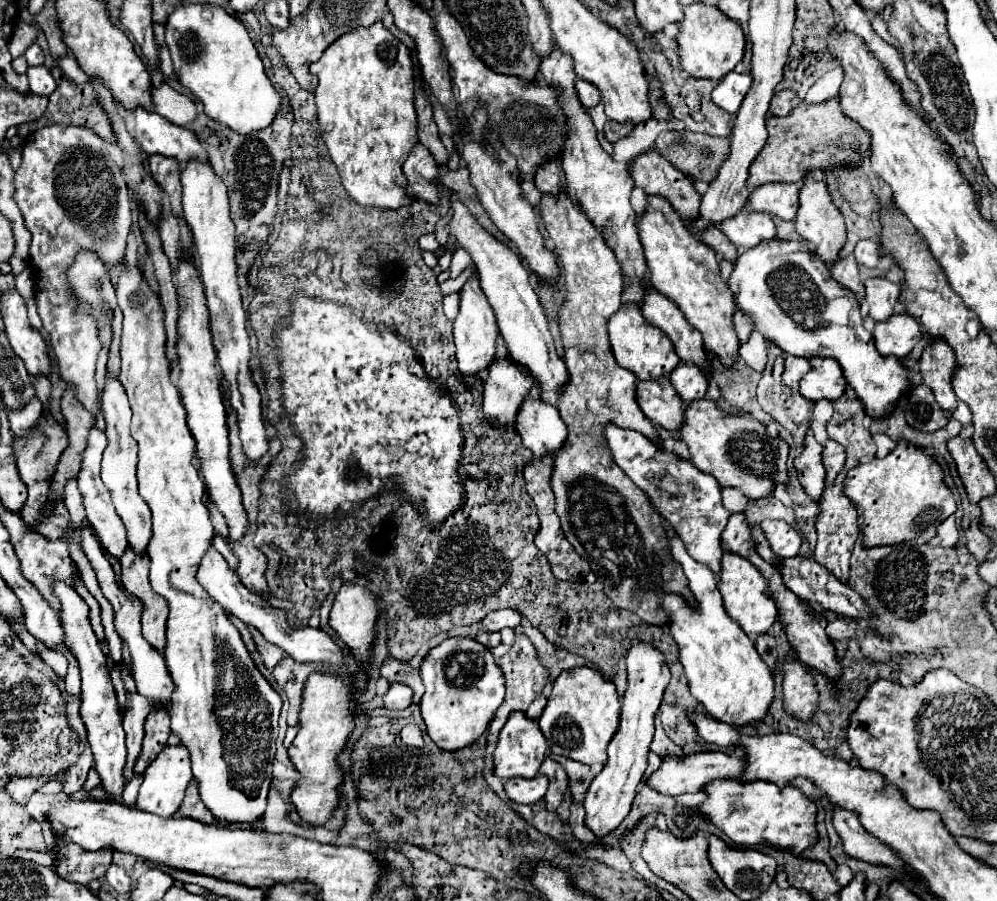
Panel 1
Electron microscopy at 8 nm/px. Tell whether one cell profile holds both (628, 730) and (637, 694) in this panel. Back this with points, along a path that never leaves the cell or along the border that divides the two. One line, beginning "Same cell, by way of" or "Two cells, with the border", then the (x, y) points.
Same cell, by way of (634, 713)

